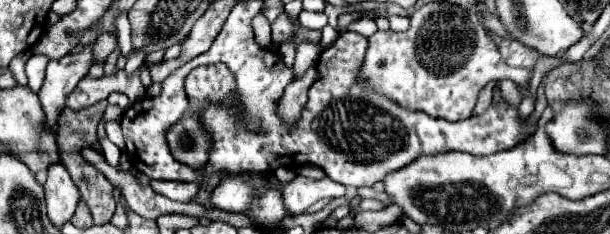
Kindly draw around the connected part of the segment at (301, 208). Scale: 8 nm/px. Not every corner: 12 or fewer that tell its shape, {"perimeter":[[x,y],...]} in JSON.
{"perimeter":[[297,176],[281,186],[290,215],[305,212],[323,198],[341,198],[347,188],[323,178]]}

